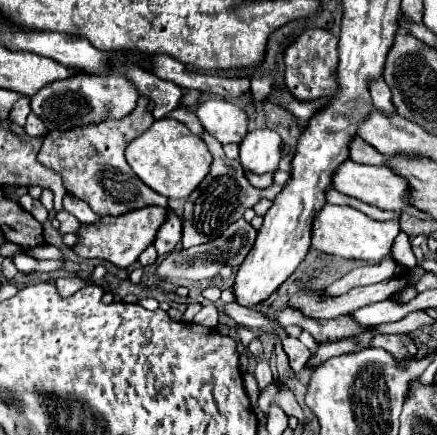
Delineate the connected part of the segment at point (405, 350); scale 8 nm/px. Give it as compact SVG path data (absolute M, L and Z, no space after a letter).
M375 334L371 348L385 348L397 360L409 360L417 354L417 346L409 334Z

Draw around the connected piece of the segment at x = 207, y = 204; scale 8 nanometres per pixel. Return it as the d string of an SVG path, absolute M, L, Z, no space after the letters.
M203 132L201 140L207 144L209 152L213 154L213 164L211 164L211 172L207 174L207 178L201 180L201 184L187 198L185 218L183 218L185 220L183 238L181 238L183 248L191 248L197 244L211 242L213 238L219 238L225 226L231 226L233 222L237 222L249 206L257 204L261 198L273 200L279 194L279 190L283 190L283 184L273 184L263 190L253 188L249 180L245 178L245 170L239 164L239 160L231 160L225 156L221 142L217 142L209 132Z

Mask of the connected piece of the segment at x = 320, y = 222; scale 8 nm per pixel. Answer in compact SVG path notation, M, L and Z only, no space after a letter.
M325 204L319 212L317 218L313 218L313 240L311 246L335 254L341 258L349 260L371 260L371 262L381 262L383 258L391 258L391 244L393 238L399 234L399 224L397 220L385 220L385 222L375 222L363 212L351 208L351 206L331 206Z

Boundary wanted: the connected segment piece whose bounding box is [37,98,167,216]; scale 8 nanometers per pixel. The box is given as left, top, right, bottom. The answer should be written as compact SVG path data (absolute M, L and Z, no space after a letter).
M139 98L133 114L123 120L105 120L97 126L75 128L69 132L47 132L37 160L63 176L65 190L87 202L99 216L121 216L145 206L167 206L167 198L145 186L127 164L123 152L131 140L141 136L155 118L147 112L147 98Z

